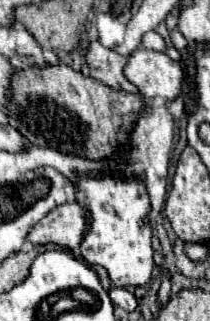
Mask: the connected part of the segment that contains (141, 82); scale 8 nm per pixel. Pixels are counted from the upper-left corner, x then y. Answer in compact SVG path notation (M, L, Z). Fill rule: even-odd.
M137 49L125 67L125 77L139 89L143 97L175 99L181 93L183 67L165 53Z

